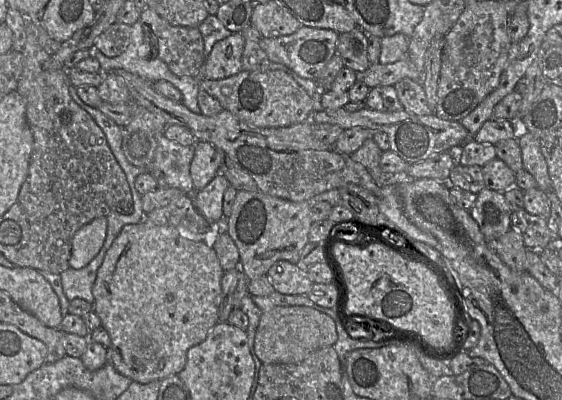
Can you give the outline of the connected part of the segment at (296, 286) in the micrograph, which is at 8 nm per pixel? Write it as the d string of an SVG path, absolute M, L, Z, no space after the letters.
M277 261L267 275L275 291L284 295L307 295L314 284L307 269L288 261Z

